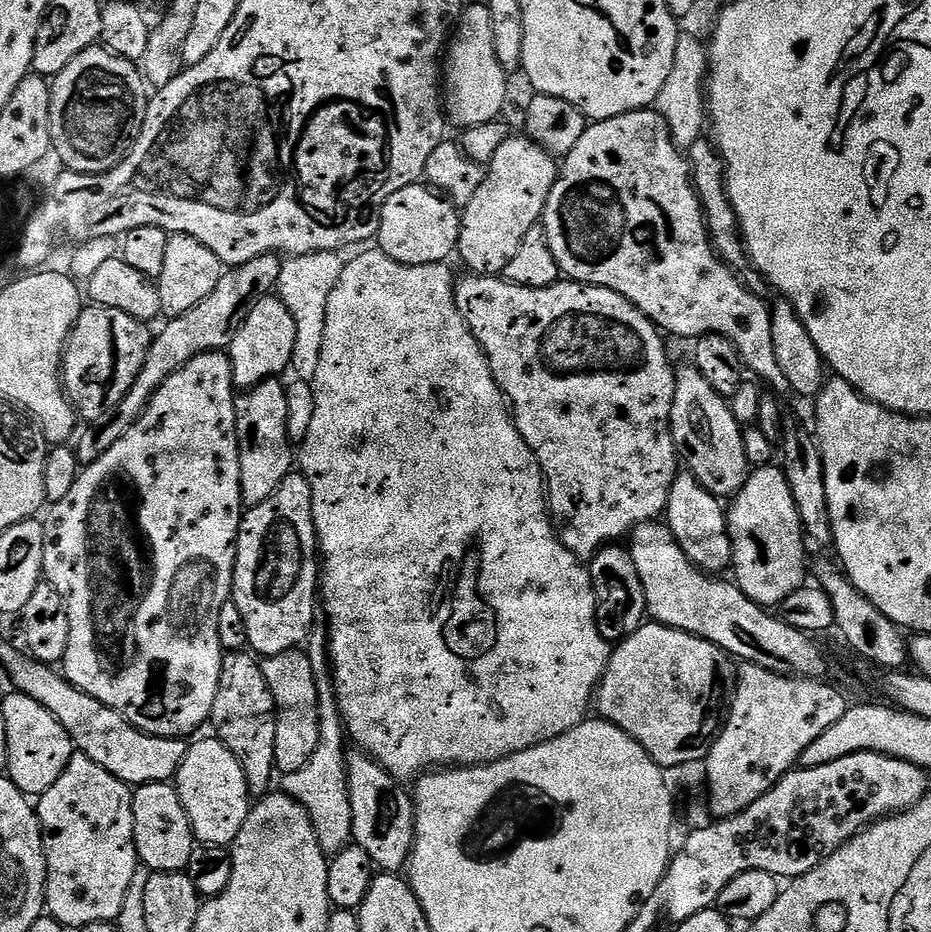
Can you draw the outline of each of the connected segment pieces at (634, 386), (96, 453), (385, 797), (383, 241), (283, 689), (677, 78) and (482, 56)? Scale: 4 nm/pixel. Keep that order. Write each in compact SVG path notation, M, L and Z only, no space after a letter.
M464 274L464 277L461 275L456 282L456 301L466 326L470 326L474 338L486 354L492 376L504 392L504 399L510 405L517 430L538 458L546 481L552 526L561 542L576 556L591 558L601 548L606 548L613 542L623 541L623 536L625 539L640 524L659 521L667 513L670 488L674 486L676 474L682 468L682 461L672 437L672 407L677 369L672 368L672 360L668 357L668 348L664 345L665 337L661 329L641 314L629 300L622 298L622 294L602 286L577 284L567 278L561 279L559 284L551 284L545 288L527 288L500 276Z
M269 254L229 267L218 286L214 286L214 294L210 294L210 298L202 298L202 302L198 302L194 310L186 310L186 314L171 317L168 325L153 335L146 362L142 362L142 370L138 370L138 378L134 386L126 390L122 402L106 410L102 418L91 421L84 433L79 433L80 441L78 436L74 451L81 466L98 462L98 458L102 458L102 454L106 454L106 450L110 450L110 446L114 446L114 442L118 442L118 438L122 438L122 434L126 434L126 430L130 430L130 426L142 418L146 406L152 401L152 395L159 390L162 382L166 382L166 378L170 378L170 374L182 370L182 366L186 366L186 362L195 356L204 352L222 352L232 345L250 310L254 310L254 306L265 296L273 295L279 282L281 263L279 255Z
M352 750L347 753L350 807L353 811L351 839L366 854L381 873L396 874L409 863L412 843L416 837L416 805L409 789L391 776L367 752Z
M417 182L408 187L403 187L397 193L392 194L383 204L379 214L379 226L374 240L379 251L385 252L394 262L402 262L406 266L426 266L427 264L443 264L449 258L448 255L457 251L460 242L460 218L459 209L451 199L442 197L431 187Z
M291 648L282 654L267 657L261 663L260 669L276 703L274 758L277 773L301 770L310 762L319 744L318 689L311 670L310 658L304 650Z
M681 35L674 50L674 70L666 78L666 86L658 94L654 108L664 117L677 148L687 150L706 132L706 81L708 78L708 50L705 41L696 36Z
M487 3L465 5L451 33L442 64L442 103L449 125L458 127L458 130L463 130L493 123L499 117L497 115L506 102L508 90L506 79L508 79L508 74L504 71L501 63L498 62L494 49L493 15L490 14Z

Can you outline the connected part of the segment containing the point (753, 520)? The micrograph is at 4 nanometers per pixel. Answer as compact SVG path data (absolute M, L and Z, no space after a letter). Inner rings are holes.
M753 467L748 473L742 490L738 490L735 496L731 497L726 508L726 515L728 518L727 532L730 534L732 543L731 571L736 572L734 582L744 591L746 598L750 598L761 606L778 606L783 600L790 598L794 590L805 587L804 575L808 576L810 572L808 552L804 549L806 535L800 521L798 506L795 505L794 495L790 490L790 482L787 480L783 467Z

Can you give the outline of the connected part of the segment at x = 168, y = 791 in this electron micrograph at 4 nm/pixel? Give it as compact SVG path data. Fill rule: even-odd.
M141 784L132 793L136 858L149 873L182 872L187 869L194 847L190 818L175 787L167 784Z

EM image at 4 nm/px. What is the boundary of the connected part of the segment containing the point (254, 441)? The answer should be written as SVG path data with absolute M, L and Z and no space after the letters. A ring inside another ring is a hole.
M279 379L263 380L258 386L241 391L236 397L236 437L240 443L240 489L248 508L258 506L282 486L294 468L294 445L286 430L286 387Z

